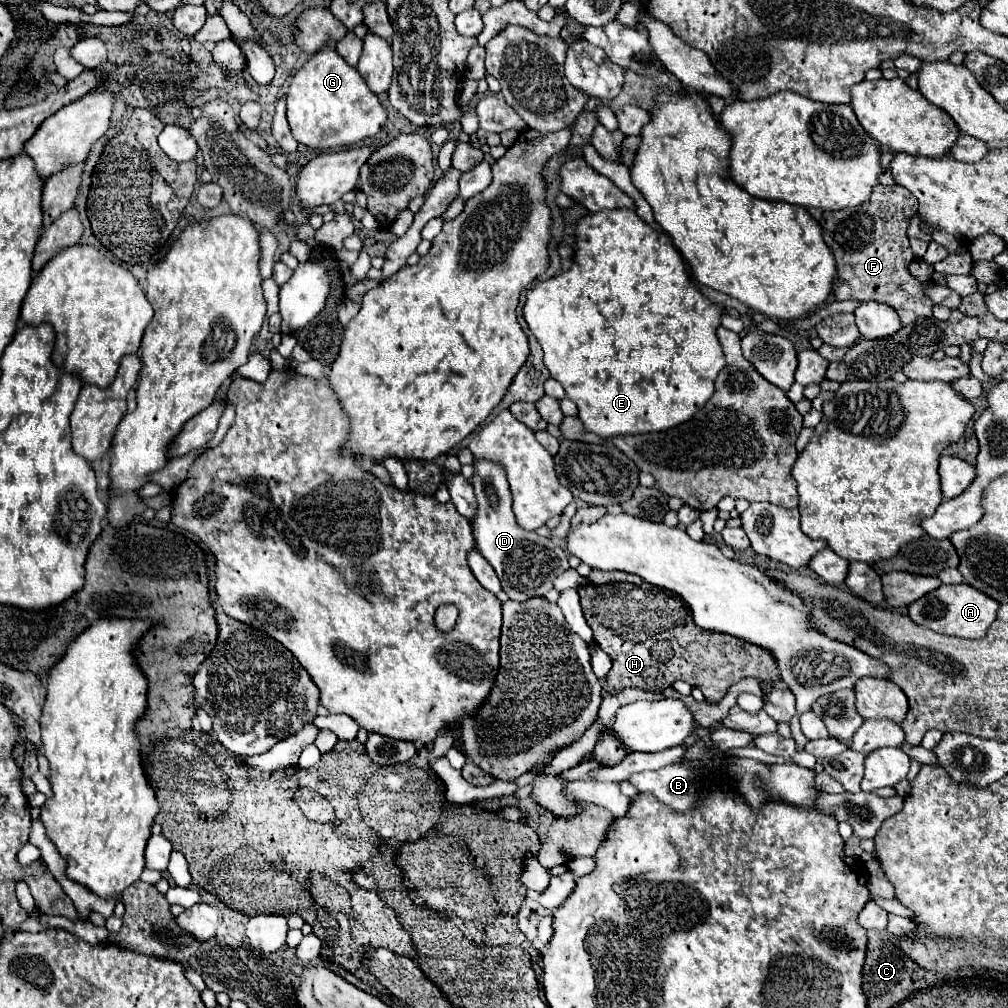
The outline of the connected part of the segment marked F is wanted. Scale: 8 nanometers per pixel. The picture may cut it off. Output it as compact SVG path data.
M877 185L869 197L869 201L857 205L857 207L847 207L841 211L825 211L823 219L819 221L823 227L823 239L835 253L837 261L837 279L833 283L833 293L837 301L883 301L889 303L891 307L913 311L917 317L931 317L933 311L933 301L925 295L925 285L917 281L909 273L909 263L913 261L913 253L909 249L909 239L907 239L907 227L911 217L917 215L917 199L901 185Z

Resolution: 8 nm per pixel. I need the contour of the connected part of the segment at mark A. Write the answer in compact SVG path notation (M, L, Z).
M967 583L959 585L941 585L935 591L927 593L919 601L909 605L909 617L915 623L921 623L927 629L933 629L943 635L955 635L955 637L967 637L967 639L979 639L987 633L991 623L997 619L999 603L995 599L983 595L975 587Z

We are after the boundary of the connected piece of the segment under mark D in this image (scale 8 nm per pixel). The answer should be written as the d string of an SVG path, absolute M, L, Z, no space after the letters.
M475 463L475 477L473 477L475 497L477 497L477 511L471 519L473 535L477 541L479 553L491 563L495 569L503 591L513 601L527 601L529 597L543 597L551 587L553 579L569 569L567 553L559 547L553 539L545 539L535 531L523 529L515 513L511 509L511 491L503 469L495 463Z

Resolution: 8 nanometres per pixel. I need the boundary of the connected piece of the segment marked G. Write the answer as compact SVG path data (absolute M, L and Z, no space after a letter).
M323 47L295 75L287 91L287 119L293 137L309 149L341 149L375 137L387 125L387 109L355 67L335 49Z

